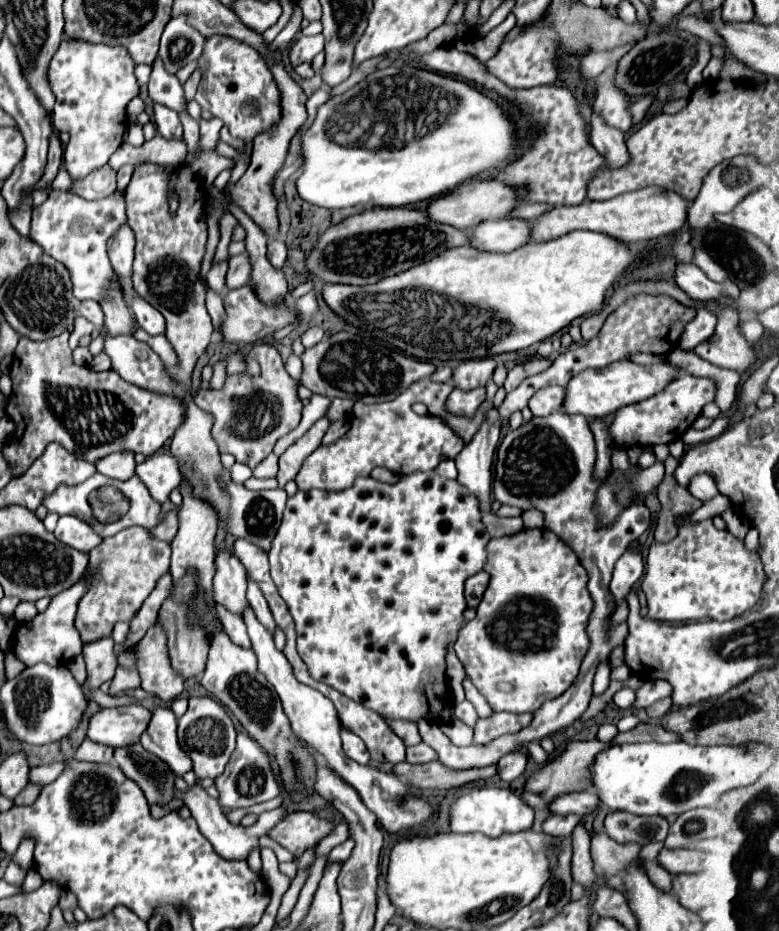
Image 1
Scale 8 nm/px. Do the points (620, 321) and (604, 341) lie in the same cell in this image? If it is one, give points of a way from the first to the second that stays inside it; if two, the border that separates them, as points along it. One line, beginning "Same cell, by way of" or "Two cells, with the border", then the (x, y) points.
Same cell, by way of (614, 331)

